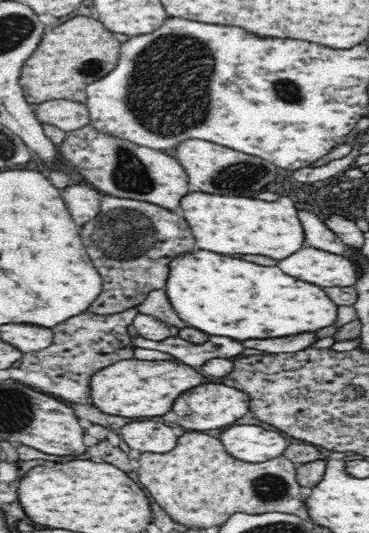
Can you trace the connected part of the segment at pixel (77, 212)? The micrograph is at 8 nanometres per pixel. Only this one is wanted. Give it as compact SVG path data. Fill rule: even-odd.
M78 183L67 186L62 192L62 198L78 226L87 223L100 212L102 197L100 191Z

